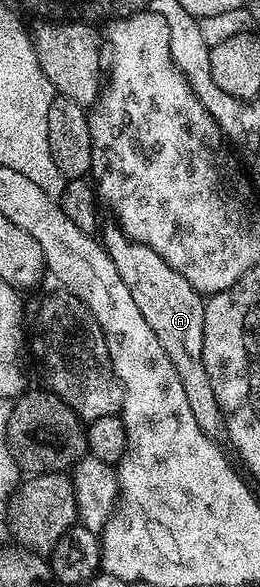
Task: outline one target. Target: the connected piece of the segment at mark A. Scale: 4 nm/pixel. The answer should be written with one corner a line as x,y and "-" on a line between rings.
110,224
106,228
103,245
115,268
119,268
119,276
123,276
123,284
127,284
139,312
143,312
143,320
147,320
155,336
159,336
159,344
163,344
163,352
167,352
175,368
175,376
179,376
179,384
183,384
183,392
187,395
187,404
191,404
191,412
195,412
195,420
205,434
220,435
225,417
215,400
211,376
207,376
207,368
203,364
203,296
183,275
171,268
171,264
167,264
167,260
159,256
159,252
155,252
147,244
128,238
120,226

